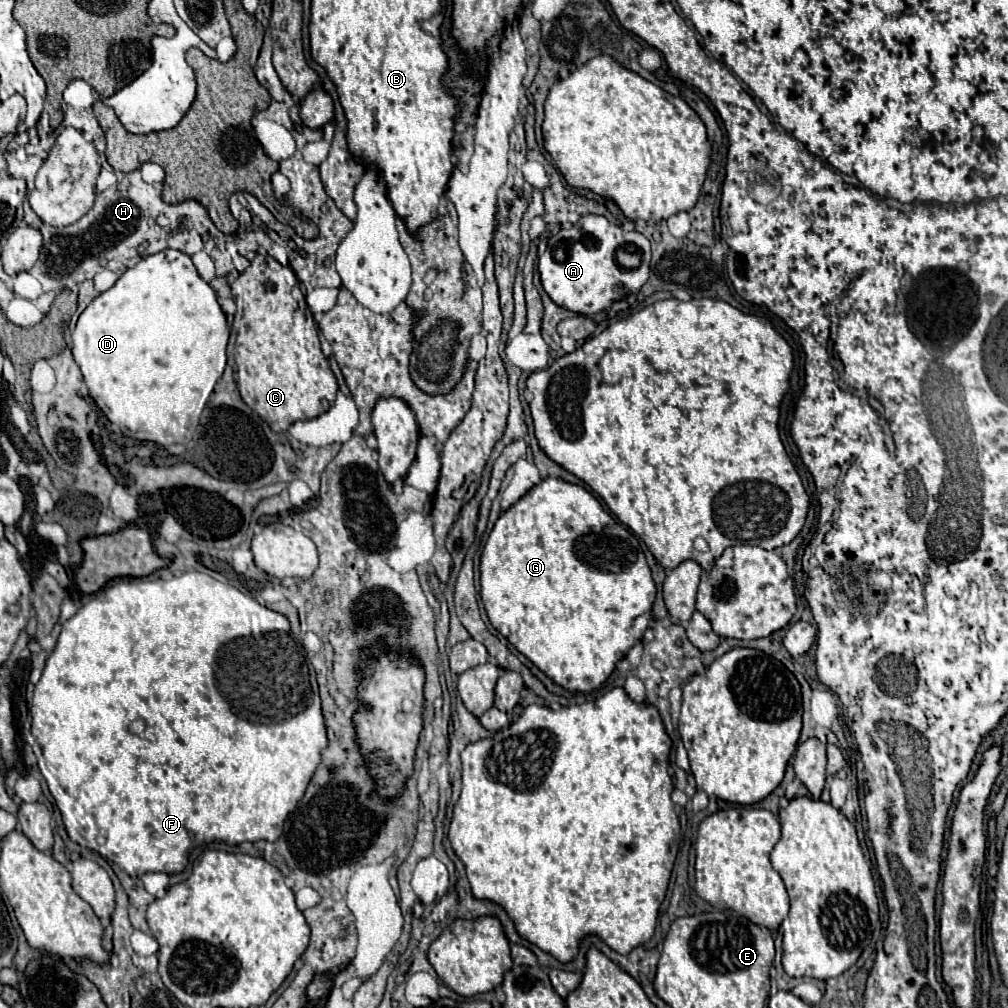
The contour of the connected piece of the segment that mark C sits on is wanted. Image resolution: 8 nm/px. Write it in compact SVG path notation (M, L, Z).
M258 251L250 267L232 283L238 313L231 325L238 389L244 403L254 409L276 433L288 431L298 419L314 419L330 409L338 383L320 349L318 331L304 300L298 303L286 285L284 267L266 251Z

